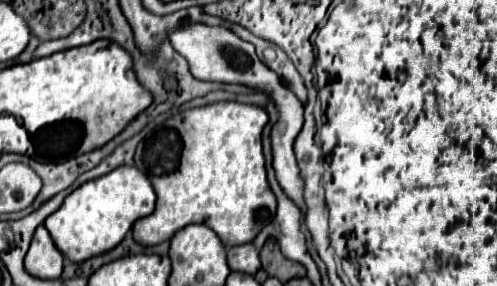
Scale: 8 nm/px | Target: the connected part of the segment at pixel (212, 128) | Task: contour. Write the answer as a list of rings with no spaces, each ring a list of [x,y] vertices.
[[[215,102],[179,112],[157,126],[151,136],[143,138],[135,152],[135,166],[143,170],[151,180],[157,192],[157,208],[147,218],[135,222],[133,238],[143,246],[155,246],[171,240],[173,234],[183,226],[199,222],[207,224],[227,248],[253,242],[259,230],[275,218],[277,206],[267,182],[265,156],[261,146],[261,132],[267,122],[269,114],[261,106],[241,102]]]

